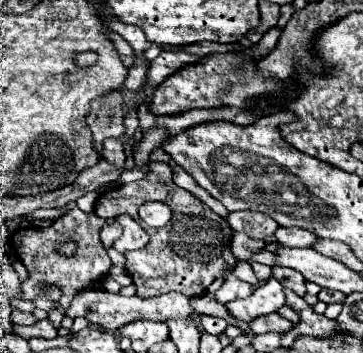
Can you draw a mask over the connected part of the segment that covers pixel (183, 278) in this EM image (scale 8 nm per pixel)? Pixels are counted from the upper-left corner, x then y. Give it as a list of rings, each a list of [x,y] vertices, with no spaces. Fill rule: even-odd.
[[[150,163],[148,167],[148,173],[144,179],[140,181],[134,181],[134,183],[128,183],[128,185],[120,185],[112,191],[106,191],[106,193],[100,193],[98,199],[96,199],[96,209],[94,213],[98,217],[116,217],[116,215],[130,215],[134,221],[142,223],[140,217],[138,217],[138,205],[136,199],[158,199],[162,203],[166,203],[170,209],[172,209],[172,219],[170,223],[166,223],[166,227],[160,227],[160,229],[154,229],[154,227],[148,227],[148,225],[142,225],[144,231],[150,235],[150,241],[144,249],[138,249],[138,251],[126,251],[124,257],[126,257],[126,271],[128,275],[132,275],[132,281],[136,285],[136,295],[140,299],[148,299],[148,297],[154,297],[154,295],[162,295],[162,293],[168,293],[168,291],[178,291],[178,293],[184,293],[188,297],[198,297],[198,295],[204,295],[208,285],[216,279],[216,277],[222,277],[226,269],[234,267],[236,265],[236,259],[228,247],[228,239],[230,239],[230,227],[226,223],[224,217],[216,215],[208,205],[204,205],[200,199],[196,199],[192,193],[188,193],[186,189],[178,187],[172,183],[172,169],[168,163]],[[170,177],[170,183],[162,181]]]

